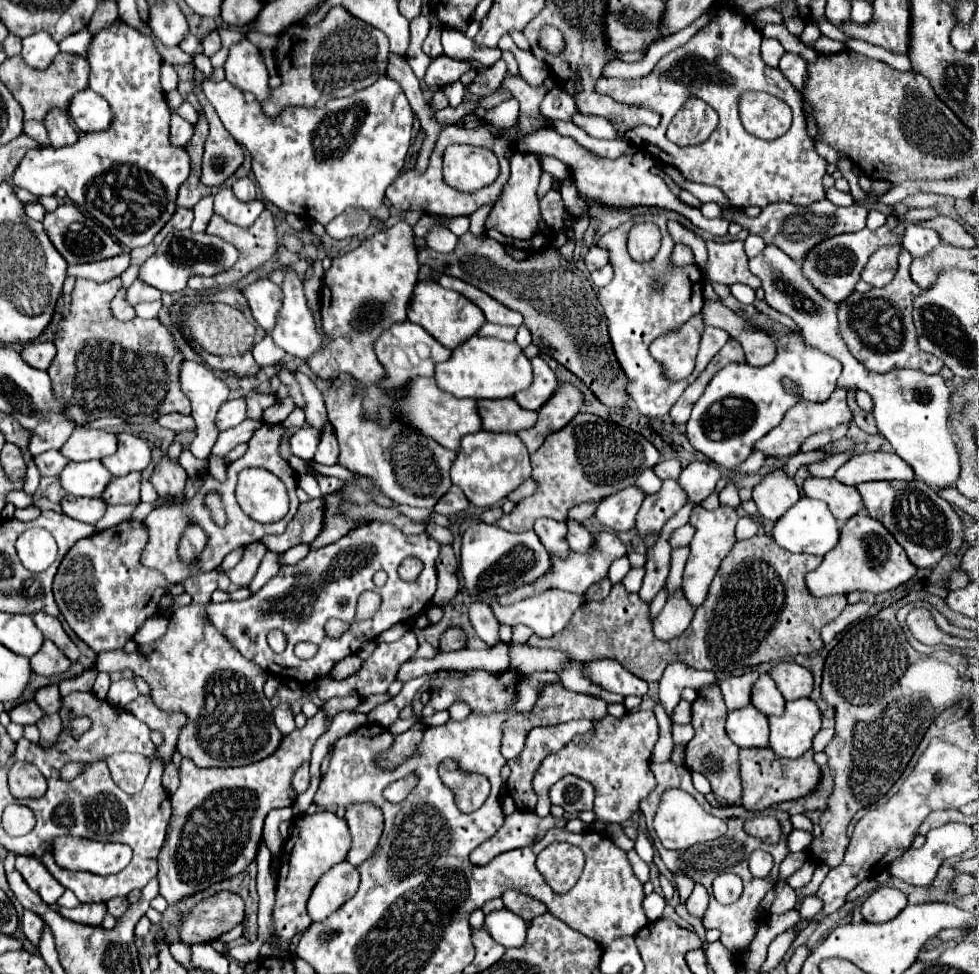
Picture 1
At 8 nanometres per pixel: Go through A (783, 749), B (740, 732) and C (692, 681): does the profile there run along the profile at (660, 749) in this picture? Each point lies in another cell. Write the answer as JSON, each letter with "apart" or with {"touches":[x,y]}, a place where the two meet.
{"A":"apart","B":"apart","C":{"touches":[664,708]}}

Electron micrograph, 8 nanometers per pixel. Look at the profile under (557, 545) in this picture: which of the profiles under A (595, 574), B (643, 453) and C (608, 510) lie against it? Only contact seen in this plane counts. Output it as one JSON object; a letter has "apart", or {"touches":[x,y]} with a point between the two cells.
{"A":{"touches":[560,557]},"B":{"touches":[549,518]},"C":"apart"}

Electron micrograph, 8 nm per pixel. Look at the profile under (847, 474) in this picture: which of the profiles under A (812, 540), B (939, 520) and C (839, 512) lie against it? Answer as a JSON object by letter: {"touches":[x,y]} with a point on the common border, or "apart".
{"A":"apart","B":{"touches":[884,480]},"C":{"touches":[842,482]}}

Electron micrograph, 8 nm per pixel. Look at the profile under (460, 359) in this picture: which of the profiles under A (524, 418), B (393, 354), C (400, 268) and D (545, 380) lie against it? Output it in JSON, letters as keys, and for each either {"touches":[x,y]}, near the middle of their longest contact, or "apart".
{"A":{"touches":[495,398]},"B":{"touches":[441,361]},"C":{"touches":[451,393]},"D":{"touches":[531,379]}}

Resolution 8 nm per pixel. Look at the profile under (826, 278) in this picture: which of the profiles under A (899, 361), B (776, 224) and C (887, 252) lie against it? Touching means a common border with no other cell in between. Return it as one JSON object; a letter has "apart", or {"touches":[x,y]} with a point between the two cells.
{"A":{"touches":[846,298]},"B":{"touches":[832,236]},"C":{"touches":[873,253]}}

